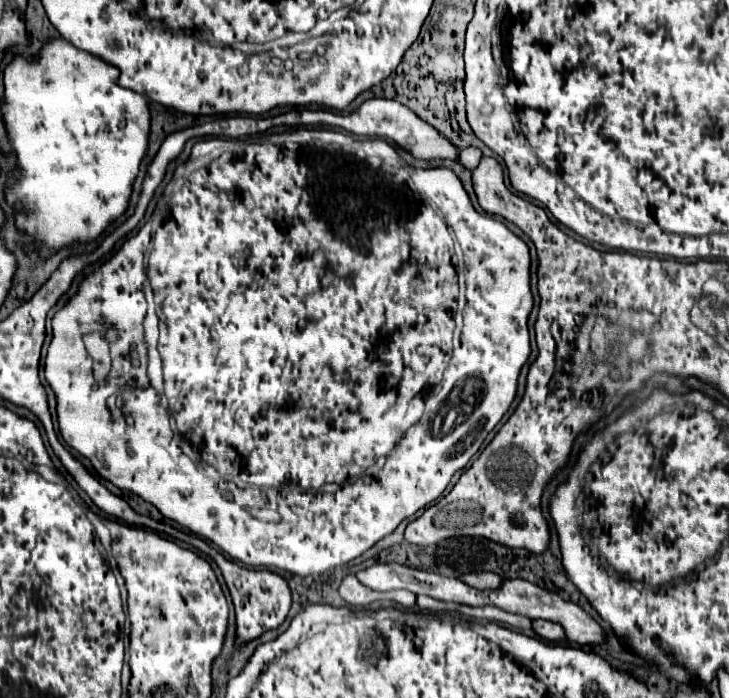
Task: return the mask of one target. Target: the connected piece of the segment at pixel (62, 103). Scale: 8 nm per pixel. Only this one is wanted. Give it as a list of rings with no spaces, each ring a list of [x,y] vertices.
[[[64,38],[50,40],[40,52],[38,62],[12,60],[4,70],[4,122],[16,150],[20,178],[6,188],[6,200],[20,206],[16,224],[42,240],[40,256],[60,250],[74,240],[92,240],[128,206],[132,182],[148,148],[150,114],[148,100],[116,84],[118,70],[106,62],[76,50]]]

